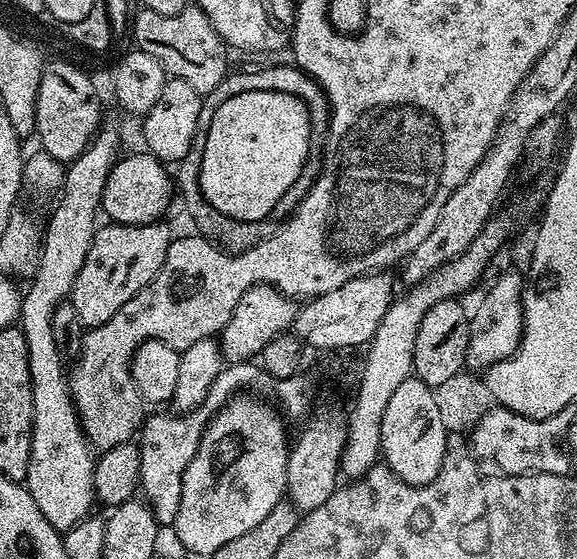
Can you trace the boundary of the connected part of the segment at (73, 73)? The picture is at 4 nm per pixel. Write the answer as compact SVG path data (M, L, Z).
M66 60L50 61L46 65L43 76L39 80L39 92L35 104L35 138L41 141L40 149L50 154L53 159L62 164L74 162L88 148L96 136L101 122L101 98L97 95L97 86L88 78L89 74L80 66L75 66Z

